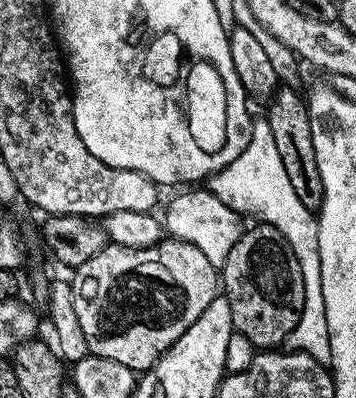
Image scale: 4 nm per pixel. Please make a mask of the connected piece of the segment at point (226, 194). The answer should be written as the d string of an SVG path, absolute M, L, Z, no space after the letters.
M253 120L252 138L246 151L242 151L242 155L238 155L234 163L207 178L206 187L214 195L218 195L218 199L222 199L222 203L226 203L226 207L230 207L235 213L245 218L256 217L252 219L282 231L300 264L304 288L302 315L298 319L298 327L290 331L286 345L289 350L310 355L320 365L327 366L332 356L326 327L326 303L322 303L322 259L318 259L318 217L313 210L304 206L302 199L298 199L297 193L294 192L294 187L286 175L286 167L282 167L278 146L274 143L274 135L267 120Z

